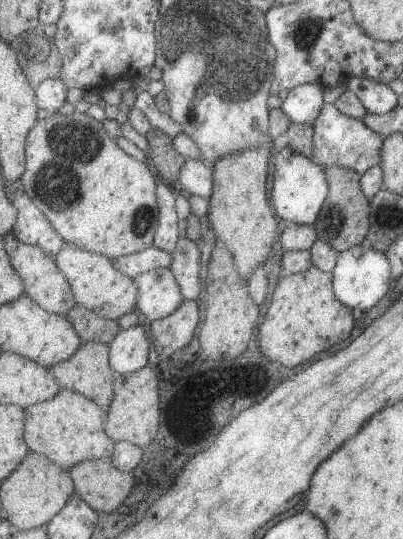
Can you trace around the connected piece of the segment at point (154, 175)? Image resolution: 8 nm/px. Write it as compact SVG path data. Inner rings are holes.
M86 113L50 114L40 120L29 134L27 157L28 172L23 176L23 182L28 194L69 244L109 256L113 260L136 255L156 245L161 224L158 193L161 178L149 162L142 162L127 154L111 137L105 123Z

